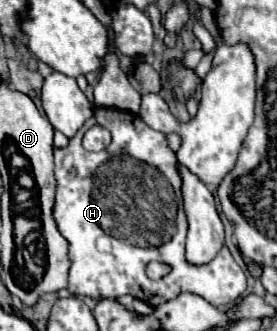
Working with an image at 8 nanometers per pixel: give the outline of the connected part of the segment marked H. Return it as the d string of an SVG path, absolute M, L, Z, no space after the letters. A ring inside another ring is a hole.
M97 107L95 115L87 119L87 123L77 131L77 135L69 141L65 149L55 149L55 177L57 177L57 197L53 217L61 235L69 241L69 287L67 291L75 297L119 297L133 295L149 303L151 307L159 307L169 299L175 299L179 293L195 293L215 307L229 307L235 303L247 289L247 279L243 269L235 263L229 249L223 247L221 253L203 267L189 265L185 259L185 235L187 235L187 219L181 197L181 175L177 169L177 157L169 147L169 139L165 133L153 131L145 121L129 111L119 111L111 107ZM93 125L105 125L113 141L101 153L85 151L81 139L85 131ZM101 239L107 239L103 245ZM149 261L163 261L171 265L171 273L159 281L147 277L145 267Z

